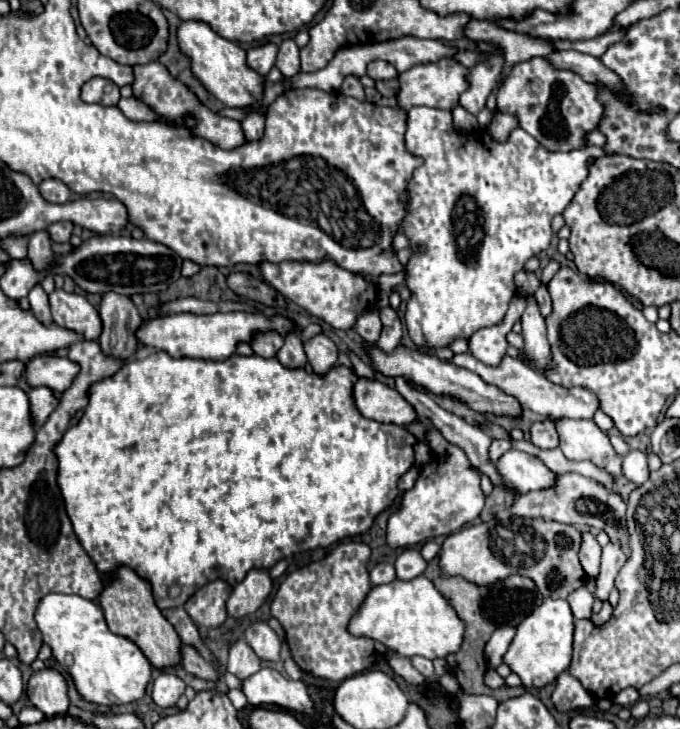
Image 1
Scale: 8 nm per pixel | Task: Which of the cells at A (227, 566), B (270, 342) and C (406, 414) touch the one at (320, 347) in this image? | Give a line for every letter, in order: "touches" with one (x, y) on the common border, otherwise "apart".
A: touches (326, 373)
B: apart
C: apart

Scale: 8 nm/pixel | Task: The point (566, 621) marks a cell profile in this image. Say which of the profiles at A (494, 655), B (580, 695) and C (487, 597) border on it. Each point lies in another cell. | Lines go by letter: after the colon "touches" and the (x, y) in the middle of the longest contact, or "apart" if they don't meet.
A: touches (509, 645)
B: touches (558, 675)
C: touches (530, 613)

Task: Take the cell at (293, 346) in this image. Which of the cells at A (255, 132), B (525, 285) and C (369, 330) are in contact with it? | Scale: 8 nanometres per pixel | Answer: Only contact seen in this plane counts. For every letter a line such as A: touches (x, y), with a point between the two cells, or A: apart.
A: apart
B: apart
C: apart

